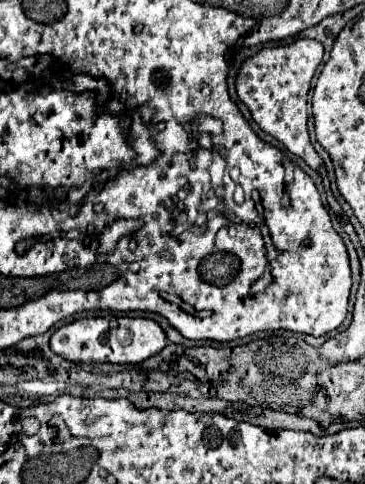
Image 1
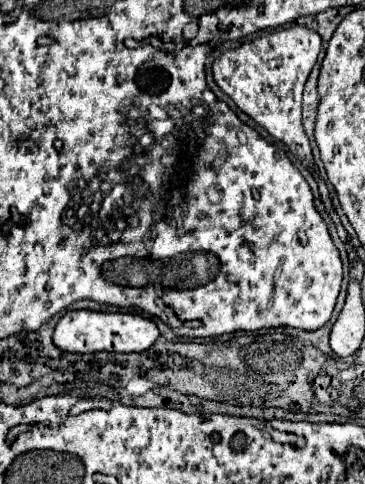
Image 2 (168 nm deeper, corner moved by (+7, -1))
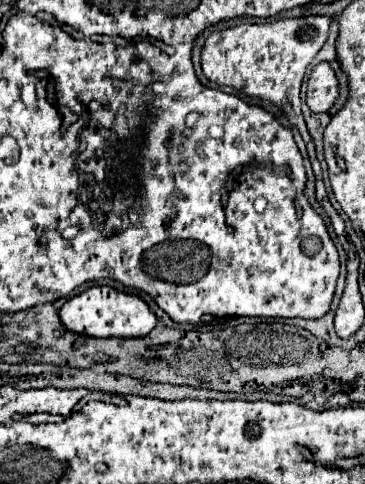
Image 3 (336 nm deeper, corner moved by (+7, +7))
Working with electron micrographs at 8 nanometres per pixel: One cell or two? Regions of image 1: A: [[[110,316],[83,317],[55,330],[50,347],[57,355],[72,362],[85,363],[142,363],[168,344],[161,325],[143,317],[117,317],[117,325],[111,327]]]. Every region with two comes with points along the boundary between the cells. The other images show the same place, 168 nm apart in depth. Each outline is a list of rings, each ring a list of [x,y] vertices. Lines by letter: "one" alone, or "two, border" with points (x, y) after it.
A: one

